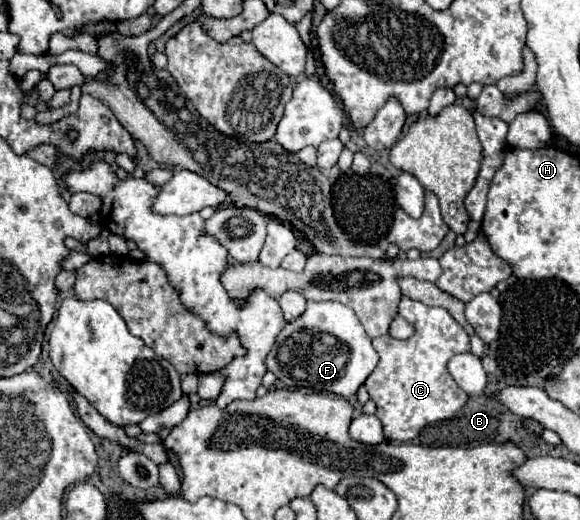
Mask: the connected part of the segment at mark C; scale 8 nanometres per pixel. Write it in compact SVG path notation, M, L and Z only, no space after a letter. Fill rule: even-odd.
M401 298L399 314L415 326L415 334L409 340L395 340L391 336L373 338L373 348L381 360L365 380L365 386L369 396L377 402L375 416L383 422L385 440L411 442L421 428L455 416L467 402L469 394L449 376L447 362L451 356L469 350L469 336L443 308Z

